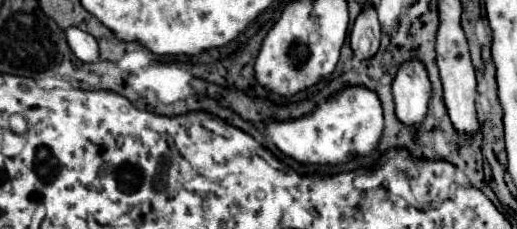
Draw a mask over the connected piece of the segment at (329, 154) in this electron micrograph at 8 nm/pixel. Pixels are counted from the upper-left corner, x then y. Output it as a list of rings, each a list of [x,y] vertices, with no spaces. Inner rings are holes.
[[[353,86],[319,104],[311,116],[289,122],[269,122],[267,136],[289,158],[309,166],[339,166],[355,156],[369,156],[377,150],[383,134],[383,110],[373,90]]]

